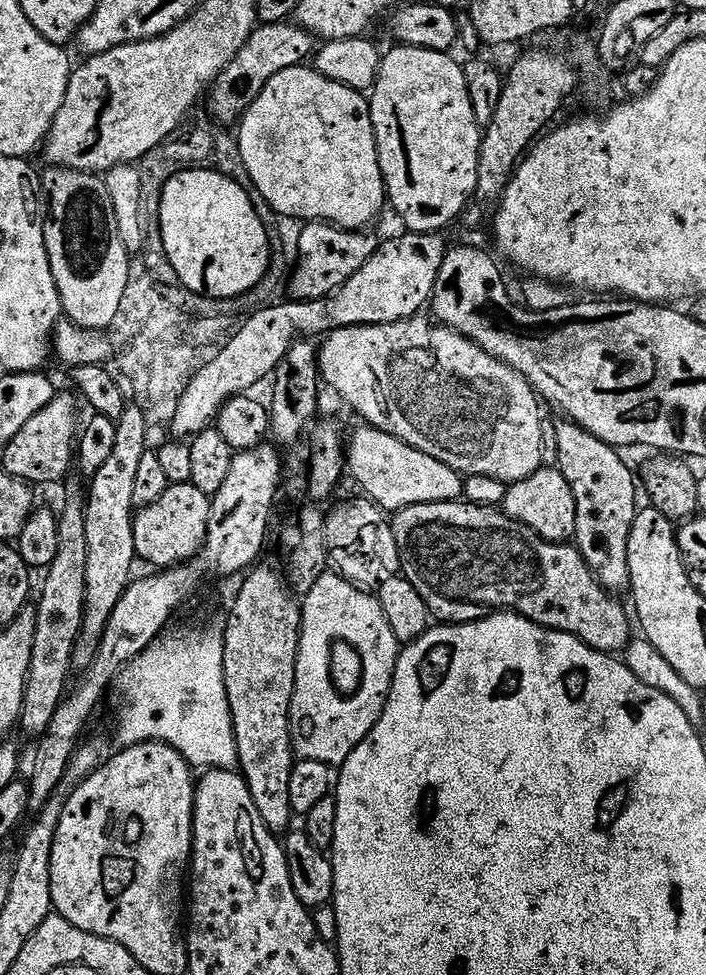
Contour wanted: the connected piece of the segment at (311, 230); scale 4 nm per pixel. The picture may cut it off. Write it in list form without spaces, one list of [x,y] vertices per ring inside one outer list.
[[[307,221],[301,228],[296,244],[296,262],[288,280],[288,296],[305,300],[327,299],[366,261],[368,256],[366,252],[362,253],[361,235],[354,230],[338,229],[325,221]]]

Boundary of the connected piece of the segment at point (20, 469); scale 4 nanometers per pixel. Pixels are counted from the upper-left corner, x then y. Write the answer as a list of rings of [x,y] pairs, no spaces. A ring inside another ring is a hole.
[[[53,400],[49,402],[43,412],[30,418],[21,432],[6,444],[2,468],[32,486],[58,483],[67,474],[68,467],[74,464],[74,446],[68,443],[68,436],[77,439],[77,412],[76,400],[70,404],[68,400],[60,400],[60,404],[55,404]]]

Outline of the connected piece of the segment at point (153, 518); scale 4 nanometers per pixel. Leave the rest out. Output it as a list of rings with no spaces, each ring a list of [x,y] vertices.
[[[190,482],[165,487],[165,492],[149,508],[135,513],[132,521],[136,555],[153,564],[153,569],[167,570],[194,559],[210,531],[212,501]]]

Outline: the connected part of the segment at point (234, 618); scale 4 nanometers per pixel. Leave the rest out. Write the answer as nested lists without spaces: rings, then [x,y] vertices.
[[[255,567],[249,571],[242,580],[242,586],[235,598],[231,599],[232,611],[226,614],[225,630],[224,630],[224,650],[225,650],[225,688],[228,695],[229,708],[232,711],[233,732],[236,735],[236,750],[238,754],[238,768],[242,773],[244,780],[249,786],[250,794],[256,803],[260,816],[264,819],[264,824],[268,828],[269,833],[281,834],[289,831],[290,825],[294,819],[294,813],[290,802],[290,782],[294,771],[292,764],[292,744],[288,741],[288,710],[293,707],[292,692],[295,690],[295,664],[298,659],[298,653],[301,651],[300,630],[303,631],[303,605],[298,602],[299,597],[291,594],[287,583],[272,570],[268,568]]]

